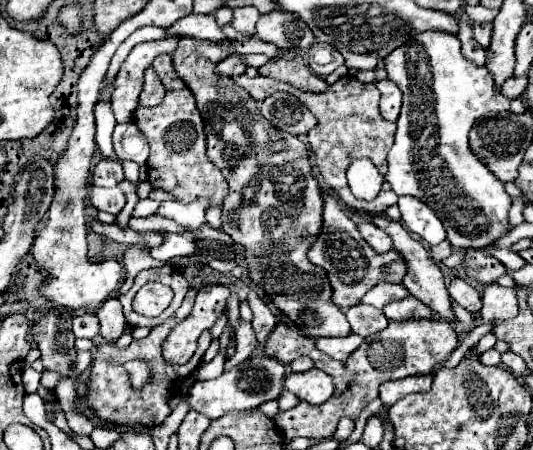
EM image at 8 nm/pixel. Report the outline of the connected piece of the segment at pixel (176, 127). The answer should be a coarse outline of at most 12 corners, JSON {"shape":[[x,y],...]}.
{"shape":[[170,54],[152,68],[166,88],[136,106],[150,144],[148,182],[182,204],[228,196],[206,156],[204,122]]}

